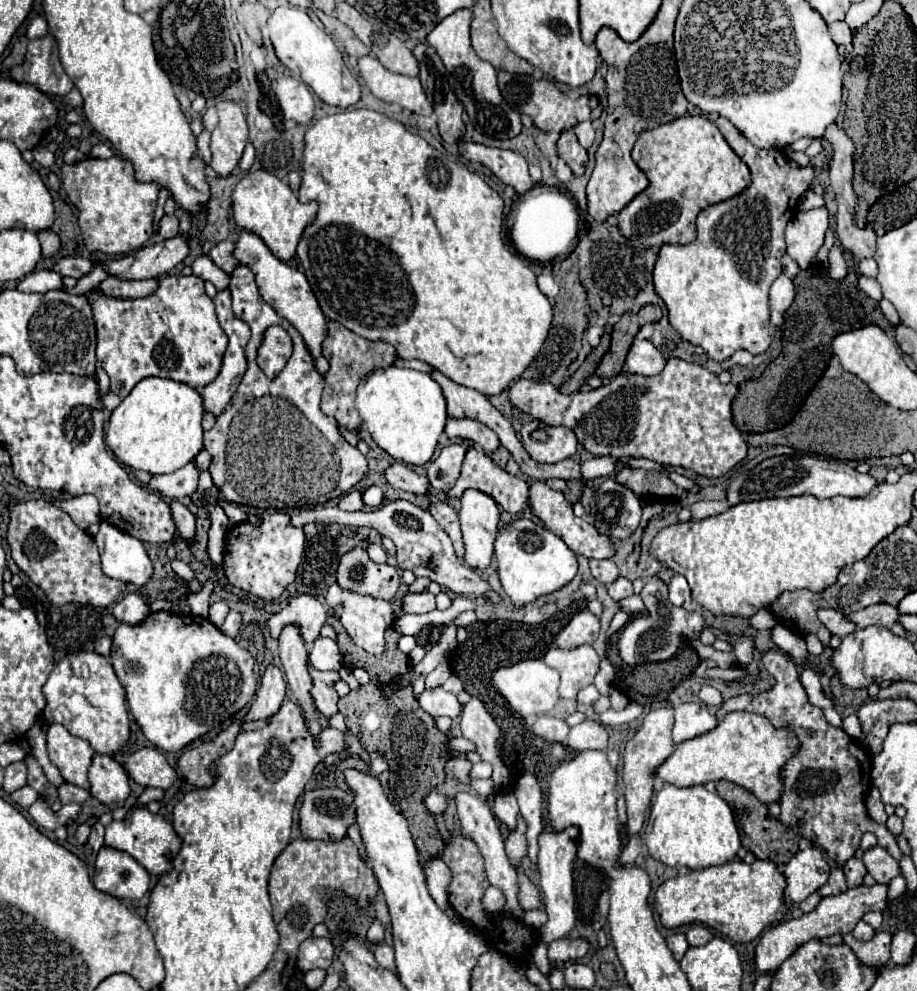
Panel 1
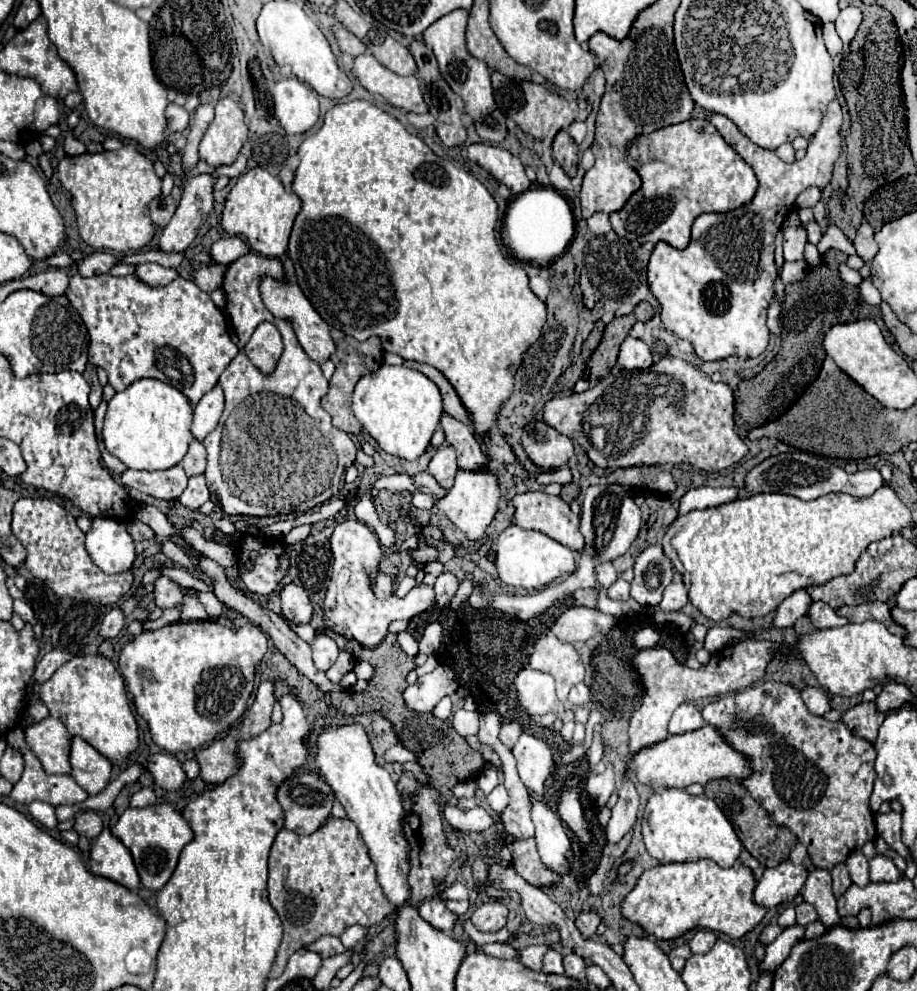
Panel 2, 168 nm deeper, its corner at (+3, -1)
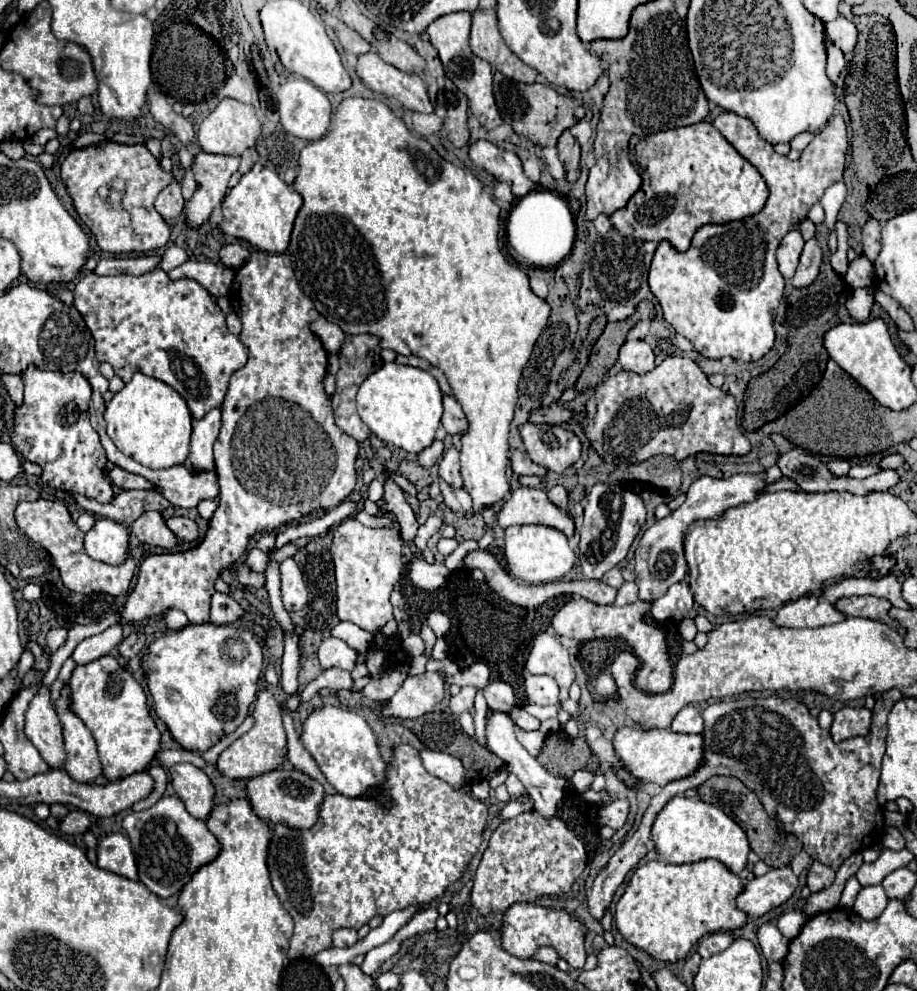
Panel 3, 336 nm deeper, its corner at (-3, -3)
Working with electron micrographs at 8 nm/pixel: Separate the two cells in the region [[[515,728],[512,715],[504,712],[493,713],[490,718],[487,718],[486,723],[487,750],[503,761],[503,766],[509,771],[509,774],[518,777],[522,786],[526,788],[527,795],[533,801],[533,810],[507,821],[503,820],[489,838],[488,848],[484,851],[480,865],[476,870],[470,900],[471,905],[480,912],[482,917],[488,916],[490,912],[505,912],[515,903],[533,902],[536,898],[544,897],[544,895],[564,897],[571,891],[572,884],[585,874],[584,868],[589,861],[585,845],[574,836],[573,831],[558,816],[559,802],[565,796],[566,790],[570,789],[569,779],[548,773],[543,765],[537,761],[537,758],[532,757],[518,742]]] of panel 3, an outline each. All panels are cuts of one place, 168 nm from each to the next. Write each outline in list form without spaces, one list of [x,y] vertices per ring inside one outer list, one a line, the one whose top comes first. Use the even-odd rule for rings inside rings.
[[[504,712],[493,713],[490,718],[487,718],[486,723],[487,750],[490,750],[503,761],[503,766],[509,771],[509,774],[518,777],[522,786],[526,788],[527,795],[533,801],[533,811],[537,811],[545,820],[553,820],[559,814],[559,802],[565,796],[566,790],[570,789],[569,779],[548,773],[543,765],[537,761],[537,758],[532,757],[518,742],[515,728],[512,715]]]
[[[529,810],[507,821],[503,820],[489,839],[488,848],[476,870],[470,900],[482,917],[490,912],[505,912],[515,903],[533,902],[544,895],[564,897],[571,891],[572,884],[585,874],[584,868],[589,861],[585,845],[558,815],[553,820],[545,820],[537,811]]]

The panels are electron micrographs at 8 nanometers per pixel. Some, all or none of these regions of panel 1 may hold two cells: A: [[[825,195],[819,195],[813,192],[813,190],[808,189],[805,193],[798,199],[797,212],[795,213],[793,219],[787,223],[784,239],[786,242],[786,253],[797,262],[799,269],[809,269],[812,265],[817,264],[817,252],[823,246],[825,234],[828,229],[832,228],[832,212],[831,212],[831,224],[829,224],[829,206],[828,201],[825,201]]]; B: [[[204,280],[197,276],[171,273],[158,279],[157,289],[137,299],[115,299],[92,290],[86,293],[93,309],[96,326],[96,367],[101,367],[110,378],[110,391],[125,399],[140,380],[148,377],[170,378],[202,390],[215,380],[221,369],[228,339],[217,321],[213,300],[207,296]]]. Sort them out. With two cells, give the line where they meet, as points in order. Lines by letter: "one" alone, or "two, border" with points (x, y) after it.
A: two, border (827, 206), (823, 205), (797, 211)
B: one

